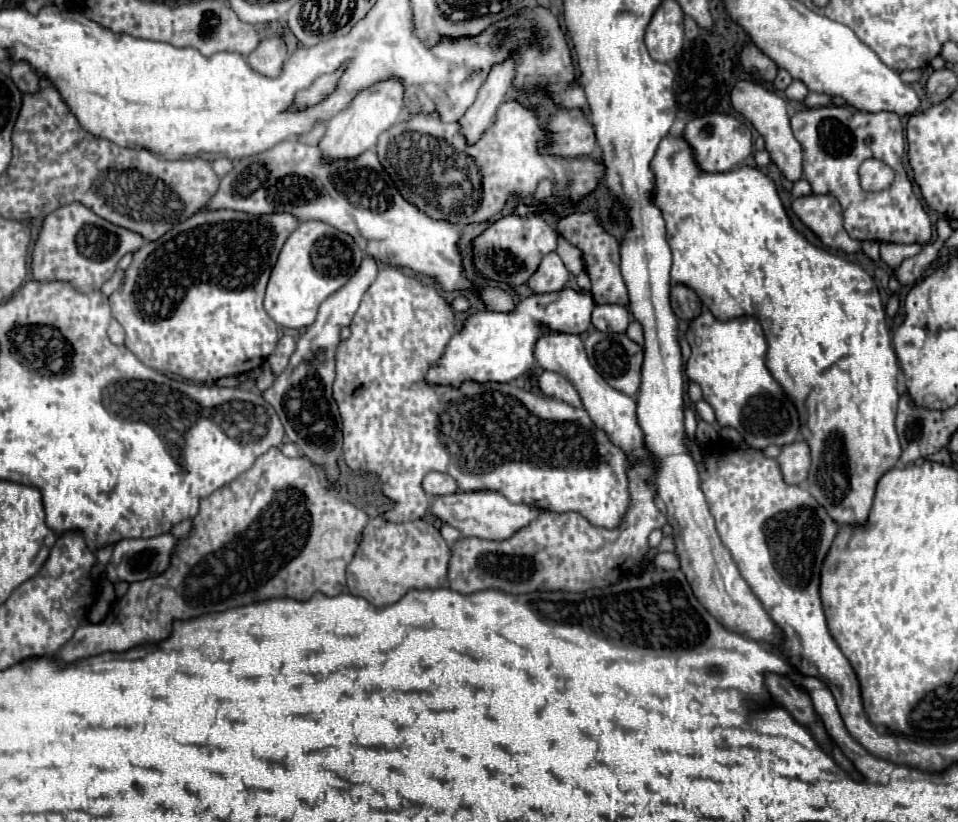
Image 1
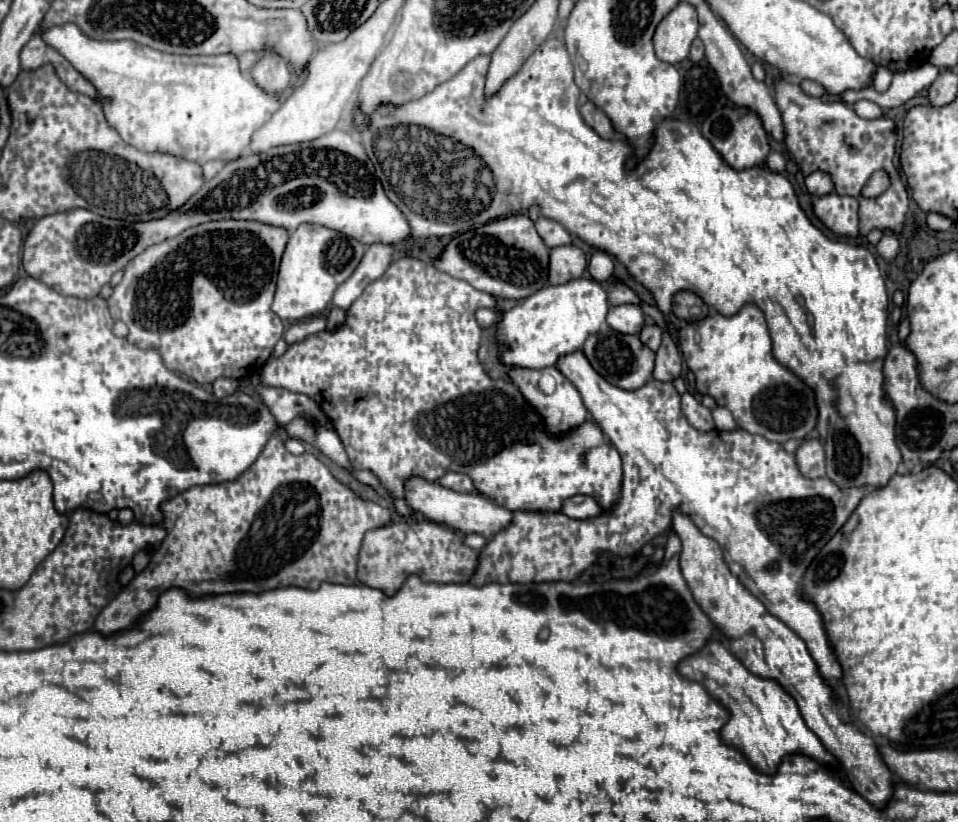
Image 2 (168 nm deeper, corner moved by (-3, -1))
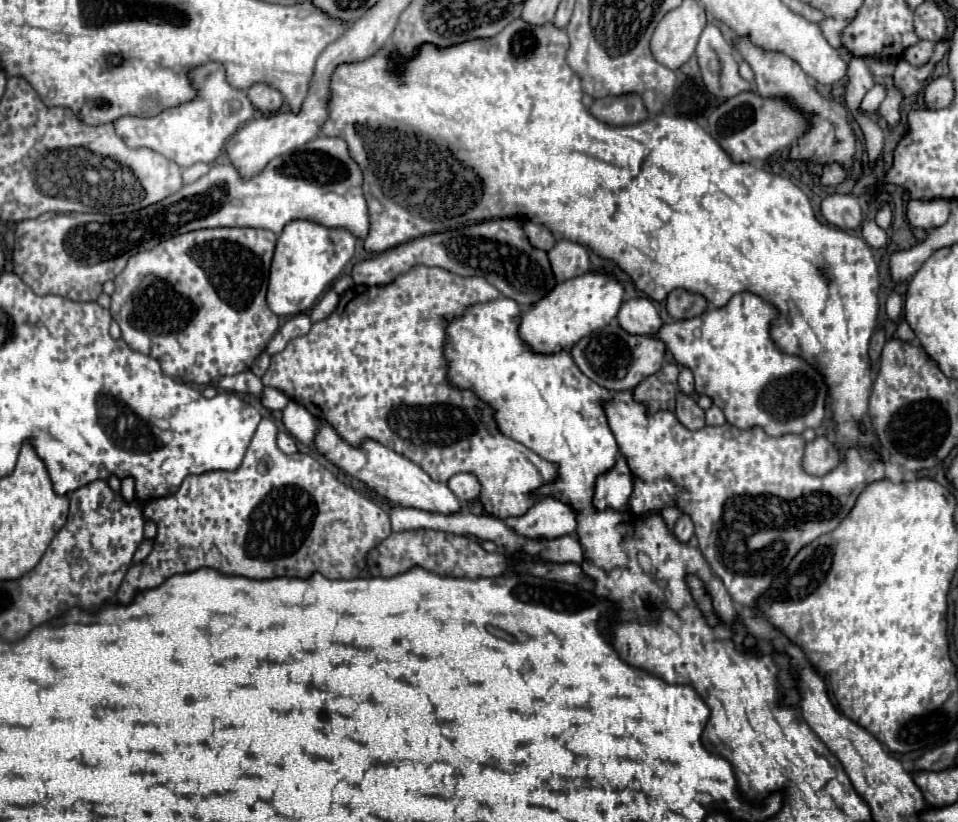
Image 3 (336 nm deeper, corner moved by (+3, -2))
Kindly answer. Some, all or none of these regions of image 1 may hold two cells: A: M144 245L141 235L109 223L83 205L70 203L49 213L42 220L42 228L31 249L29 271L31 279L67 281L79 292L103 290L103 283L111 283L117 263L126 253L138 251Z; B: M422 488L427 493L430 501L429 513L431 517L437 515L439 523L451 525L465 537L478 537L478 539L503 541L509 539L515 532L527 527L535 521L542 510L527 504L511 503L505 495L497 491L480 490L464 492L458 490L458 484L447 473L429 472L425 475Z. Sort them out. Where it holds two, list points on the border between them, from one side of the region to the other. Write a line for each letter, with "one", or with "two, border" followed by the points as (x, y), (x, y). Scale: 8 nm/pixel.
A: one
B: two, border (457, 490), (448, 494), (437, 495), (430, 499)

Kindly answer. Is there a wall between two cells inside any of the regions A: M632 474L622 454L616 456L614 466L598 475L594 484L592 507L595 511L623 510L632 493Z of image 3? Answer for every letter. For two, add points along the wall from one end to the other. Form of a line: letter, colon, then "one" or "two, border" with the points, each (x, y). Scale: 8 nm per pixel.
A: one

